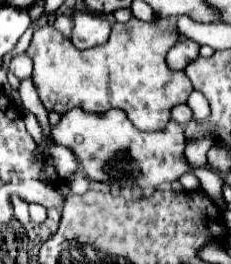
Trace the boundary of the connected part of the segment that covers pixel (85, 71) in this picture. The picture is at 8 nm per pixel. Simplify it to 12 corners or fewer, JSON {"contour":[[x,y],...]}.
{"contour":[[176,21],[114,23],[80,51],[46,25],[26,55],[48,111],[116,107],[162,131],[192,83]]}

